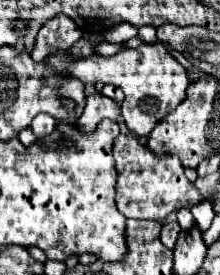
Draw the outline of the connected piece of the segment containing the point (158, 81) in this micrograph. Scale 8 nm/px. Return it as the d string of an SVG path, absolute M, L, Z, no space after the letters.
M141 44L137 48L125 48L113 56L79 56L75 58L71 54L71 48L51 48L51 54L45 56L45 66L53 68L57 72L69 72L71 78L81 82L103 82L103 84L119 84L119 88L125 94L125 100L121 104L123 120L131 134L135 136L147 136L153 126L163 120L169 112L173 112L183 100L185 90L189 86L187 70L167 52L165 44Z

